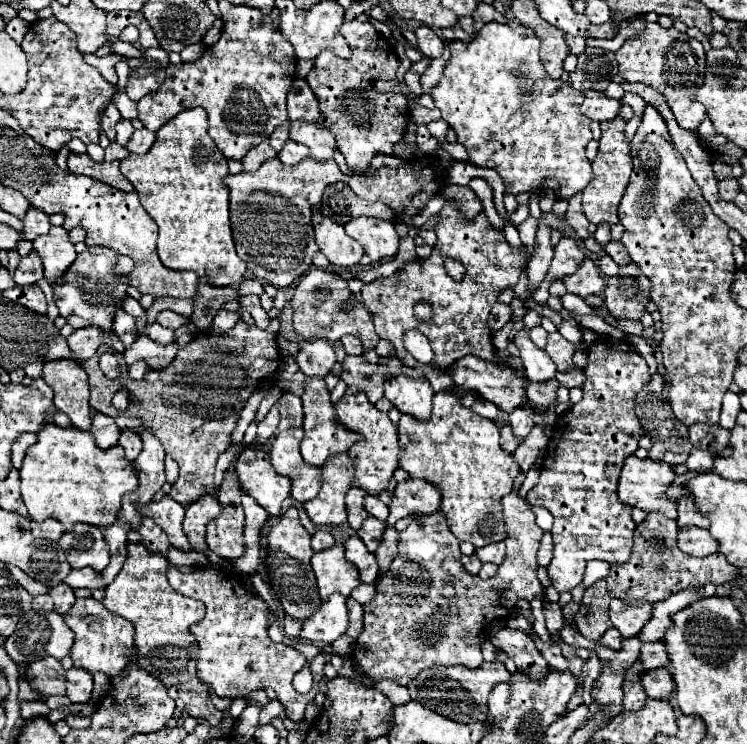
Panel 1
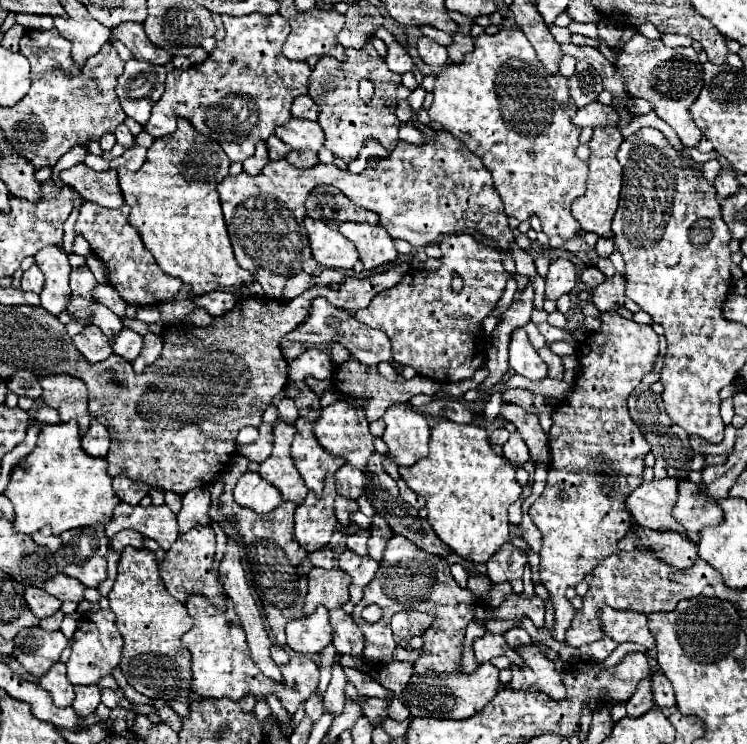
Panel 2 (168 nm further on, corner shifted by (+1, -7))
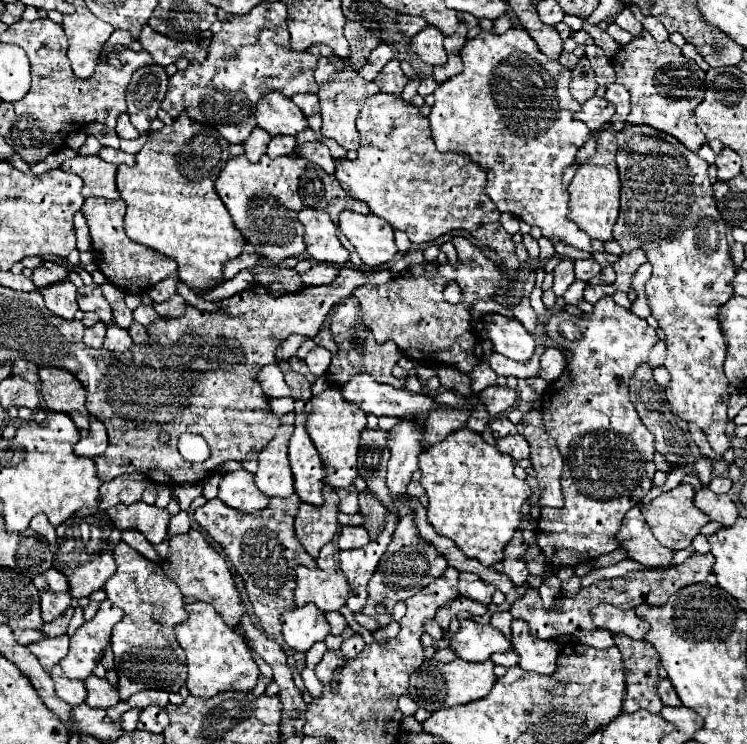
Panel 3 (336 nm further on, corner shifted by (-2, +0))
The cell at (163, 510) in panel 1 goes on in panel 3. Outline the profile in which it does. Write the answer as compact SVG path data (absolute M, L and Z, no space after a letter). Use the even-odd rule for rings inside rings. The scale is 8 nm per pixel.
M137 501L133 505L121 505L119 503L119 505L111 507L107 513L119 531L137 529L153 545L165 541L169 535L171 515L167 509L159 509L157 505L149 505L143 501Z

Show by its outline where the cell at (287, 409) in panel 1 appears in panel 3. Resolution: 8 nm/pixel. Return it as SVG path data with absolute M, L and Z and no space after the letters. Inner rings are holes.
M277 363L267 365L265 369L261 369L261 373L267 373L263 377L263 387L265 387L267 395L271 395L271 397L291 397L291 389L283 381L283 373L281 373Z

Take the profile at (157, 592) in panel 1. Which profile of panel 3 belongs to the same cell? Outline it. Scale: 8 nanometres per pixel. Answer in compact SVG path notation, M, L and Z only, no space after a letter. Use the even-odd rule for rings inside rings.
M125 541L113 549L113 559L117 571L103 589L107 591L107 599L125 611L111 637L119 675L119 695L121 699L127 699L143 689L177 693L187 681L185 653L175 643L175 625L187 619L183 595L179 587L167 579L159 563L141 557L135 549L125 545Z

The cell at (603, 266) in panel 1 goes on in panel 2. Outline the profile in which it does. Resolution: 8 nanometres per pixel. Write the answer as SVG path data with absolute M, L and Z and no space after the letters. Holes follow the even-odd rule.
M590 266L590 268L584 268L584 270L582 270L580 280L592 290L592 288L596 288L598 284L602 284L602 282L606 280L606 276L604 276L596 266Z

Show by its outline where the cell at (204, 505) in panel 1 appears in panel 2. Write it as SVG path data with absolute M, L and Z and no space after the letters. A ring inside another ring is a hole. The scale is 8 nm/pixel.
M196 526L188 534L182 534L178 542L170 546L164 560L158 564L158 570L166 590L178 602L186 604L186 600L190 598L188 594L202 594L206 596L206 600L210 600L210 604L214 604L214 608L226 610L226 594L222 590L218 574L214 572L214 550L216 550L216 536L210 526Z

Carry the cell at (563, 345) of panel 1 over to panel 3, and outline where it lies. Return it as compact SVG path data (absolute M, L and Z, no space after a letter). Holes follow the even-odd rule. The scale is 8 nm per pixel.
M549 347L549 349L545 349L545 353L541 357L541 377L551 383L563 373L565 365L567 365L565 355L561 351L557 351L555 347Z

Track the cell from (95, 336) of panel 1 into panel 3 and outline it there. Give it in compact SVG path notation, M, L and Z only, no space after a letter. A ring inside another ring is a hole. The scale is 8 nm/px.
M97 321L93 327L87 327L85 335L83 335L83 343L87 347L101 349L103 347L103 339L105 339L105 329L107 329L107 325L103 321Z

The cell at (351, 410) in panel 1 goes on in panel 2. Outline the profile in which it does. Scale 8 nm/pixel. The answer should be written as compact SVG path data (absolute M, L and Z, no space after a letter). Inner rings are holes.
M336 400L330 406L320 410L320 416L314 422L314 434L318 444L334 454L338 452L338 456L342 456L346 460L346 464L334 474L336 478L336 488L356 488L354 494L346 494L348 498L358 498L364 494L364 482L366 482L366 462L370 458L370 454L374 452L374 436L368 430L368 420L364 416L364 412L356 406L352 406L348 400Z

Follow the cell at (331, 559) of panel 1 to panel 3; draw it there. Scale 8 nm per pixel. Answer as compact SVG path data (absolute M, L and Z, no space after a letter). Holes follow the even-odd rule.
M297 567L297 589L295 589L295 605L303 607L307 603L315 603L323 611L339 611L347 601L349 581L341 573L325 573L321 569Z

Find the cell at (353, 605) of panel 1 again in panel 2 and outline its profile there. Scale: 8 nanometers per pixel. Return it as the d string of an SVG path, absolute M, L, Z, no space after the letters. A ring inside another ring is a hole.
M330 610L330 624L334 628L334 648L342 654L358 656L364 650L364 636L358 624L354 624L352 616L344 610Z

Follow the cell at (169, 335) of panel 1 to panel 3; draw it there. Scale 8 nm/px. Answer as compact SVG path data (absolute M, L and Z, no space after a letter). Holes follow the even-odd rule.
M111 323L111 325L107 325L107 335L105 335L103 347L109 351L115 351L115 353L123 353L133 347L133 339L127 329L119 327L117 323Z

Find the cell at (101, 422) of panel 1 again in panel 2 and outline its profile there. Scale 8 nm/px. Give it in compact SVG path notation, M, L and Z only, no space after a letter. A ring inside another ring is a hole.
M92 420L86 436L82 438L84 452L90 456L96 456L96 458L104 458L108 452L108 446L110 446L108 430L98 420Z

